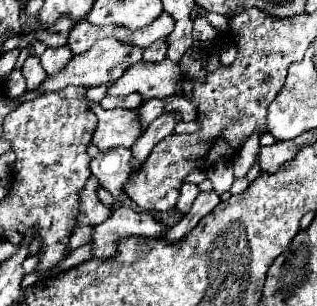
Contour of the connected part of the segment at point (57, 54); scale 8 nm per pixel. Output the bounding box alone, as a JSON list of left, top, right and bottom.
[42,45,72,75]

